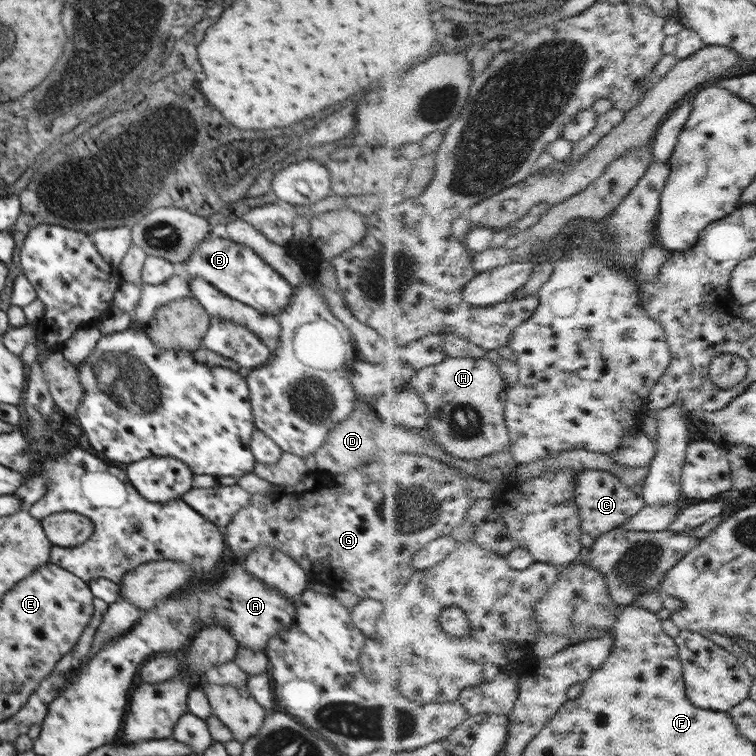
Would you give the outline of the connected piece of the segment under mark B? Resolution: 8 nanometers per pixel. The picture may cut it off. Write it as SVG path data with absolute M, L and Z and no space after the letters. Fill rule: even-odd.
M208 235L206 239L202 239L194 247L192 255L184 261L184 268L190 277L204 278L222 294L251 306L265 315L276 316L280 313L280 309L284 309L294 297L294 287L264 261L252 247L228 238L215 238Z

